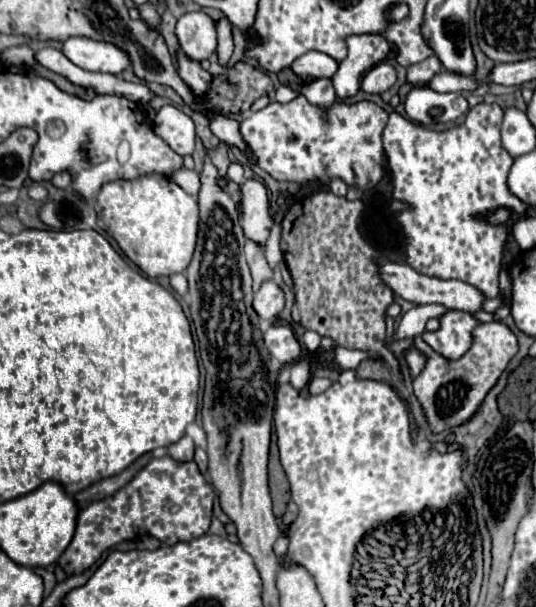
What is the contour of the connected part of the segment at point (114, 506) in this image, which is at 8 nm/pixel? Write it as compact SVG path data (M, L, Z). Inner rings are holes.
M171 456L153 458L147 468L143 468L135 480L131 480L131 484L79 512L75 536L61 554L59 564L67 574L81 574L105 550L143 532L159 538L163 544L175 544L179 540L203 536L211 524L213 500L215 492L193 460L177 462Z

